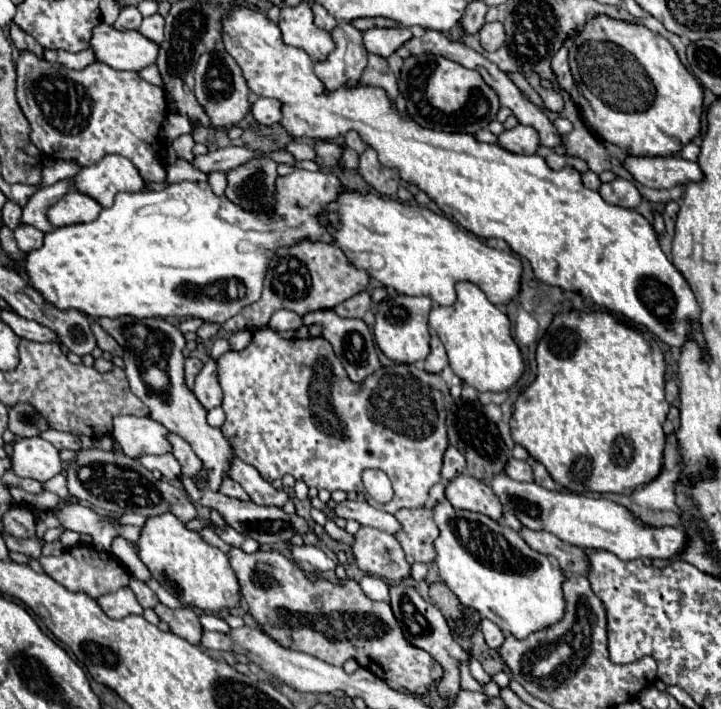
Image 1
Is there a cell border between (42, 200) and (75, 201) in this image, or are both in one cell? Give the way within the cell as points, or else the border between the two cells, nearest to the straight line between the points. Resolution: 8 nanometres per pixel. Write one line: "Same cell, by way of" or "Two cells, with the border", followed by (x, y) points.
Two cells, with the border (55, 227), (48, 220), (48, 210), (66, 194), (77, 189)

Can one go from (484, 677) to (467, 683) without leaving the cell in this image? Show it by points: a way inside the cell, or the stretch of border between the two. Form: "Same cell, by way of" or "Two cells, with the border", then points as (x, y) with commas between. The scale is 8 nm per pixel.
Two cells, with the border (467, 661), (469, 664), (470, 674), (472, 674), (472, 676), (481, 685), (483, 685)

